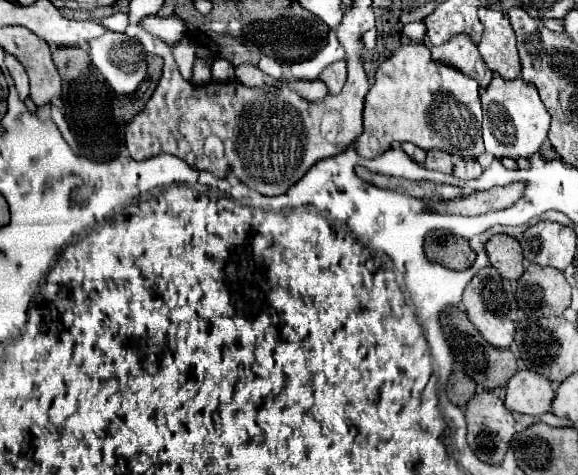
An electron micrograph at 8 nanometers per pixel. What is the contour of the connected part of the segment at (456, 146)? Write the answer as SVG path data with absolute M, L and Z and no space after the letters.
M400 44L376 70L374 84L366 94L364 132L354 140L354 150L362 158L376 158L384 154L394 142L412 142L422 150L438 148L460 158L478 158L485 152L480 124L482 110L476 80L464 76L458 68L436 62L426 44Z

